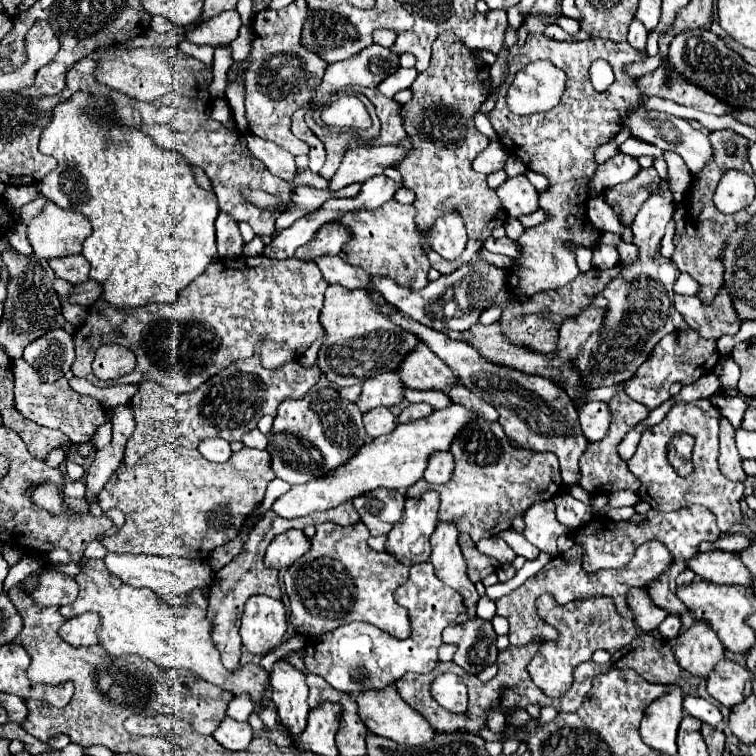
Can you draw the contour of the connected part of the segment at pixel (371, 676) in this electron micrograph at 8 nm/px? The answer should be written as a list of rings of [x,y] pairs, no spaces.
[[[431,562],[411,566],[409,580],[395,590],[395,600],[409,610],[411,636],[407,640],[397,640],[365,622],[351,622],[323,636],[311,638],[305,646],[305,668],[345,694],[385,688],[407,672],[429,674],[437,662],[437,648],[443,644],[443,628],[465,622],[467,608],[463,608],[459,592],[455,592],[451,586],[443,586],[443,582],[435,576]]]

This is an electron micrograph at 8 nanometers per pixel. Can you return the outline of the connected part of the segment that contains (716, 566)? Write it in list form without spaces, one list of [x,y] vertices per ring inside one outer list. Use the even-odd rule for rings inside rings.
[[[713,550],[697,554],[689,560],[689,568],[703,576],[703,580],[715,584],[739,584],[739,586],[753,586],[753,576],[747,572],[747,566],[739,560],[737,554]]]

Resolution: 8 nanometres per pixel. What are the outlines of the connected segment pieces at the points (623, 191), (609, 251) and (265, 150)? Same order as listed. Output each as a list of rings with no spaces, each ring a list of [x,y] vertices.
[[[641,168],[633,180],[605,190],[603,196],[611,208],[619,206],[623,210],[621,222],[625,226],[631,226],[635,220],[635,212],[639,212],[639,206],[647,200],[647,196],[651,196],[649,186],[655,186],[660,181],[661,178],[655,168]]]
[[[597,244],[593,248],[593,266],[595,268],[611,268],[619,264],[619,252],[615,246]]]
[[[245,134],[245,138],[247,138],[247,148],[251,150],[251,154],[257,160],[261,160],[271,174],[275,174],[285,181],[293,180],[296,171],[293,154],[289,154],[287,150],[279,148],[277,144],[269,142],[269,140],[261,140],[255,134]]]

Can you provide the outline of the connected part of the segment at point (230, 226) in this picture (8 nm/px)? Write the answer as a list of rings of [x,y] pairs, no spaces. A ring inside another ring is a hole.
[[[227,214],[217,216],[217,250],[221,258],[239,258],[243,256],[243,238],[239,234],[239,224]]]

